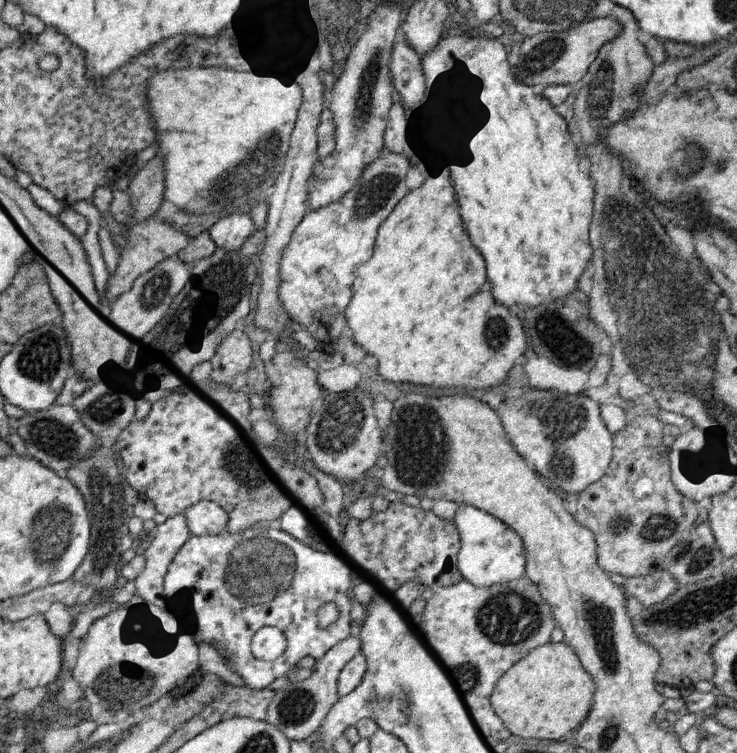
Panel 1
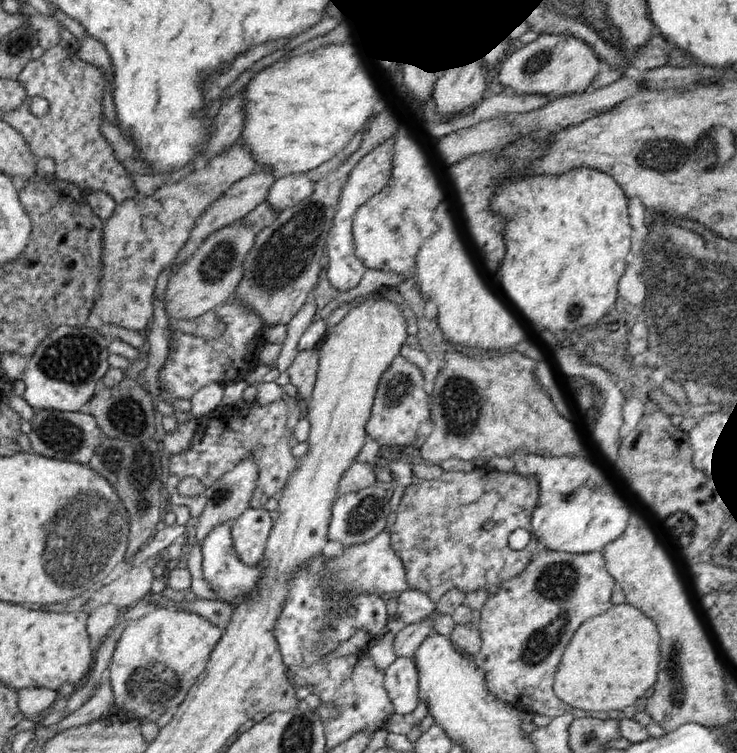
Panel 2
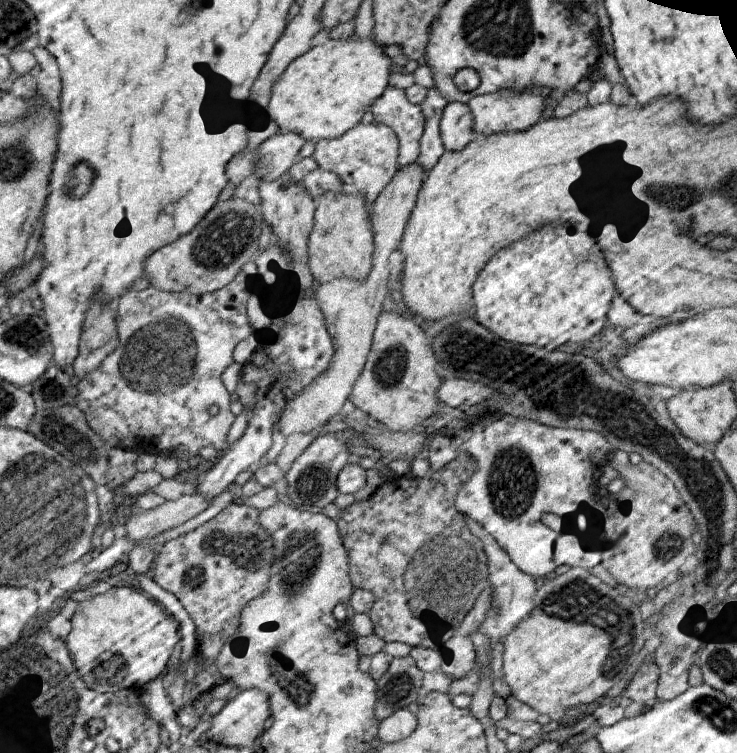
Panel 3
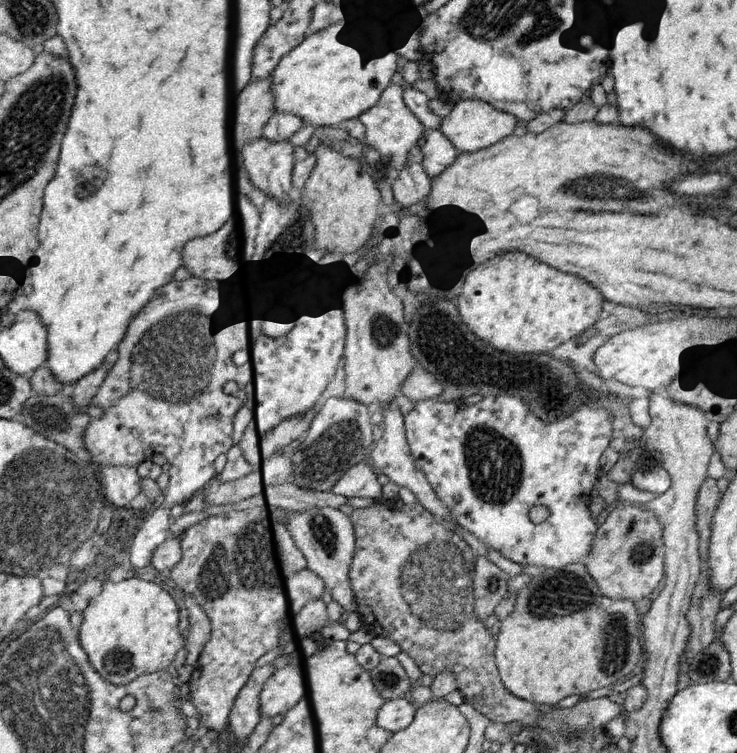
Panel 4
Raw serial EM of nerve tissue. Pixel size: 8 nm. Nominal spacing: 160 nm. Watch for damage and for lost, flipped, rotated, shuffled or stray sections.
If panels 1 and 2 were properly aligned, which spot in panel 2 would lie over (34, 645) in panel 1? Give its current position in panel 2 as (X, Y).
(73, 656)

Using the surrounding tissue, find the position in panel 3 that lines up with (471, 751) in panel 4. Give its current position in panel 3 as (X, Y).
(479, 750)

